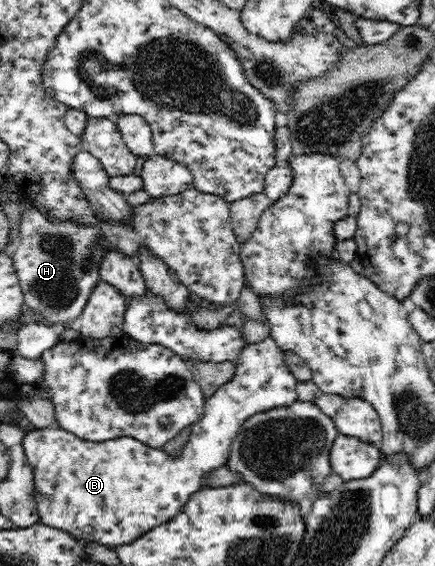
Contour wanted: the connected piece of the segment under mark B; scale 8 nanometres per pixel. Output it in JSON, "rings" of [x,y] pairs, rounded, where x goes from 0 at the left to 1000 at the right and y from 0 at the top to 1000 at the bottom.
{"rings":[[[618,594],[609,601],[600,601],[589,608],[572,608],[549,625],[545,638],[538,641],[540,657],[536,668],[526,675],[510,678],[497,691],[474,705],[469,714],[467,737],[441,753],[441,761],[434,770],[434,777],[418,793],[416,804],[409,807],[393,807],[384,804],[370,792],[347,792],[326,779],[315,777],[306,770],[278,770],[257,772],[255,777],[237,779],[209,779],[191,777],[168,765],[145,761],[129,753],[108,758],[80,758],[74,763],[62,763],[53,786],[57,790],[60,804],[69,814],[71,827],[78,834],[78,864],[80,883],[87,889],[87,910],[99,926],[120,929],[159,940],[163,949],[177,949],[177,952],[191,952],[195,958],[221,959],[237,963],[239,966],[264,968],[280,965],[280,961],[297,961],[310,958],[324,951],[329,943],[345,938],[349,933],[363,931],[368,926],[389,924],[393,917],[402,915],[428,894],[428,887],[437,882],[437,876],[453,869],[469,859],[469,837],[503,827],[520,820],[522,811],[529,809],[529,788],[540,774],[540,769],[554,758],[559,747],[563,747],[577,735],[586,735],[591,728],[605,728],[609,723],[623,723],[628,719],[655,719],[674,710],[683,708],[683,696],[678,689],[680,678],[687,675],[678,663],[669,657],[669,652],[660,647],[653,636],[653,620],[634,608],[634,604]]]}

